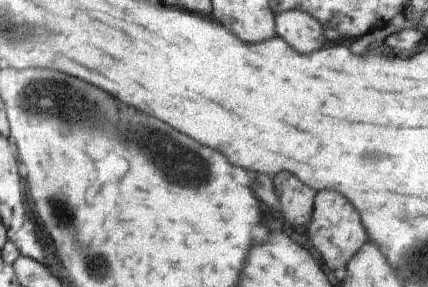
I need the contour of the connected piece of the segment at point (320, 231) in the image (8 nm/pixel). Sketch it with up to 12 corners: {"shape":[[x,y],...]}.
{"shape":[[337,190],[316,193],[307,227],[333,271],[369,240]]}

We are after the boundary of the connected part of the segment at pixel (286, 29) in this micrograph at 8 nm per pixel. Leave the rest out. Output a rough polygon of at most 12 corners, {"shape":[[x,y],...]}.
{"shape":[[308,13],[274,15],[275,34],[300,54],[322,48],[324,28]]}

